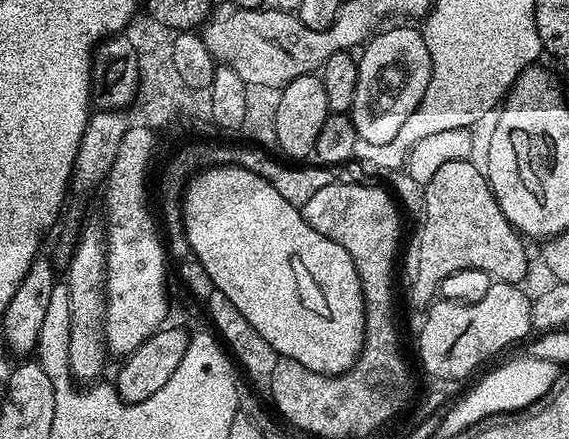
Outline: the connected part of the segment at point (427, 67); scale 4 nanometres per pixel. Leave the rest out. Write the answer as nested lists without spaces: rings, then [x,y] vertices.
[[[398,26],[390,30],[379,31],[373,39],[361,49],[362,56],[357,57],[358,70],[356,82],[356,98],[352,102],[348,115],[355,124],[359,140],[372,142],[372,146],[384,146],[396,138],[397,131],[404,126],[410,114],[424,96],[431,81],[431,55],[427,43],[424,42],[421,31],[406,26]]]

